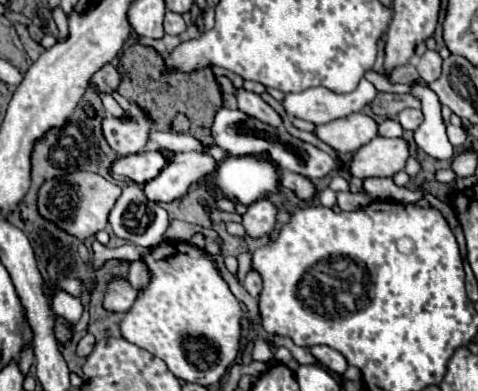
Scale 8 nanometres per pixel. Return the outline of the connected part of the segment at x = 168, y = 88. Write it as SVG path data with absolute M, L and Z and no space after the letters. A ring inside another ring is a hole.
M134 44L122 50L120 54L120 86L118 94L128 98L132 104L144 108L154 120L156 130L170 130L172 120L178 112L182 112L190 124L196 126L212 126L214 112L222 106L220 88L210 68L198 68L194 72L180 72L176 68L168 68L166 60L152 48L144 44Z

